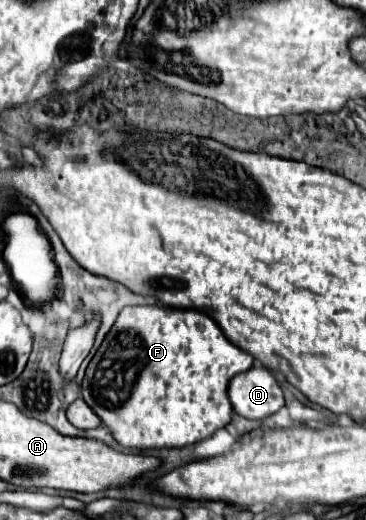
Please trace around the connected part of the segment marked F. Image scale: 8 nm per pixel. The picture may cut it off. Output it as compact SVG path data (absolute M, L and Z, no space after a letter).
M137 305L137 307L123 307L117 321L113 323L113 327L109 329L109 333L105 335L101 347L97 349L95 357L91 359L85 377L83 377L83 399L85 403L101 417L103 425L107 425L113 433L113 437L123 445L123 447L135 447L135 449L161 449L161 447L185 447L197 441L203 441L207 437L211 437L217 429L225 427L231 421L233 415L233 405L229 401L227 395L227 387L229 381L237 375L243 373L247 369L251 369L253 365L253 357L245 351L241 351L239 347L235 347L233 343L227 341L227 337L223 335L223 331L219 329L219 325L203 311L193 311L193 309L171 309L171 307L159 307L159 305Z

